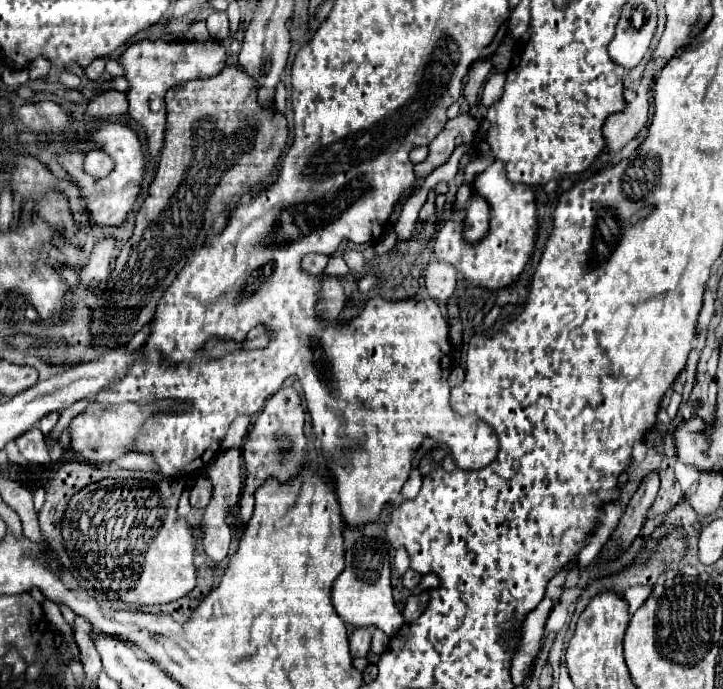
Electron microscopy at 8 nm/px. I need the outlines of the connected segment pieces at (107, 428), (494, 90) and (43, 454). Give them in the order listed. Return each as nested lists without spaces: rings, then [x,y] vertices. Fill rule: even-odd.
[[[89,401],[89,407],[85,413],[77,415],[69,429],[71,429],[71,449],[77,453],[87,463],[103,463],[103,461],[113,461],[123,455],[125,445],[133,441],[137,435],[137,429],[149,419],[157,409],[167,409],[175,403],[161,401],[161,405],[139,405],[139,403],[121,403],[121,405],[111,405],[109,409],[101,409],[101,405],[95,405],[95,401]]]
[[[493,73],[489,77],[489,81],[483,87],[483,95],[481,95],[481,105],[487,111],[503,93],[503,83],[505,83],[505,73]]]
[[[31,429],[29,433],[21,435],[19,439],[15,439],[21,455],[35,465],[51,465],[51,457],[49,457],[49,445],[45,441],[45,435],[41,433],[41,429]]]

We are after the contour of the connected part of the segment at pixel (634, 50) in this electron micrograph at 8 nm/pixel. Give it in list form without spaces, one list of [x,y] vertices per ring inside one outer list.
[[[629,1],[619,17],[609,55],[625,69],[633,69],[649,49],[657,27],[657,9],[651,11],[637,1]]]

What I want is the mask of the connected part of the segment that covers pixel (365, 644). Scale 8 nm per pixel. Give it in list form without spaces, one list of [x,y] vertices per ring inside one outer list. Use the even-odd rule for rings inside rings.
[[[357,627],[353,631],[353,635],[349,637],[349,645],[351,645],[353,657],[367,657],[369,645],[371,645],[371,629],[369,627]]]

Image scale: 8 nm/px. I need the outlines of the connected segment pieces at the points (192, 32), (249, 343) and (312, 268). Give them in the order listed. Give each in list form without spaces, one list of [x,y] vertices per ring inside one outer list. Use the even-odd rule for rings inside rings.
[[[197,21],[197,23],[193,23],[191,29],[185,33],[185,39],[189,39],[189,41],[205,41],[205,39],[209,39],[205,21]]]
[[[257,327],[249,331],[249,337],[245,339],[245,349],[257,349],[257,347],[265,347],[269,343],[269,333],[265,333],[265,329]]]
[[[305,255],[303,267],[305,267],[305,271],[309,271],[311,275],[321,275],[323,269],[327,267],[327,261],[329,261],[327,255]]]

